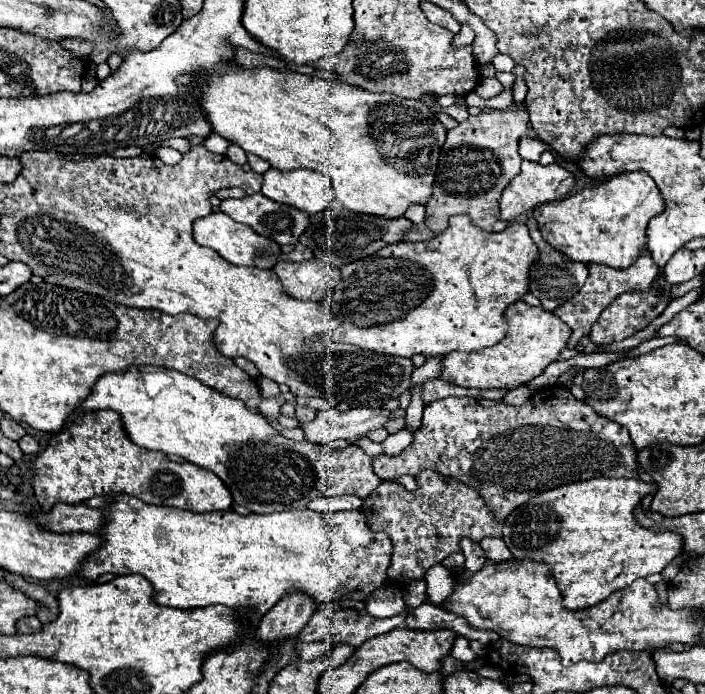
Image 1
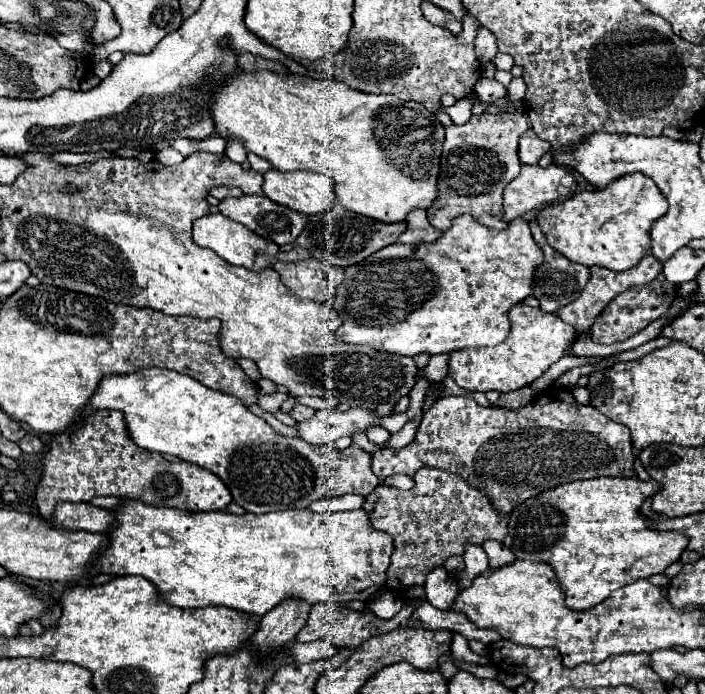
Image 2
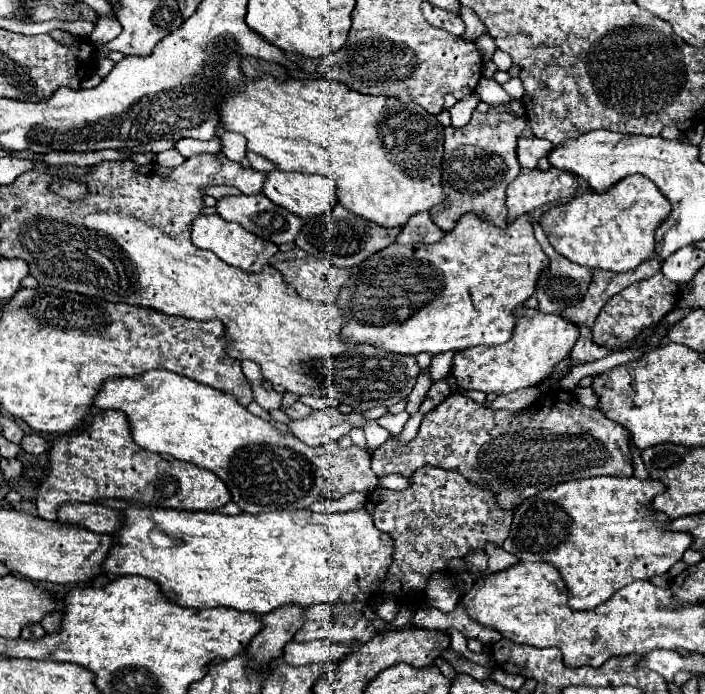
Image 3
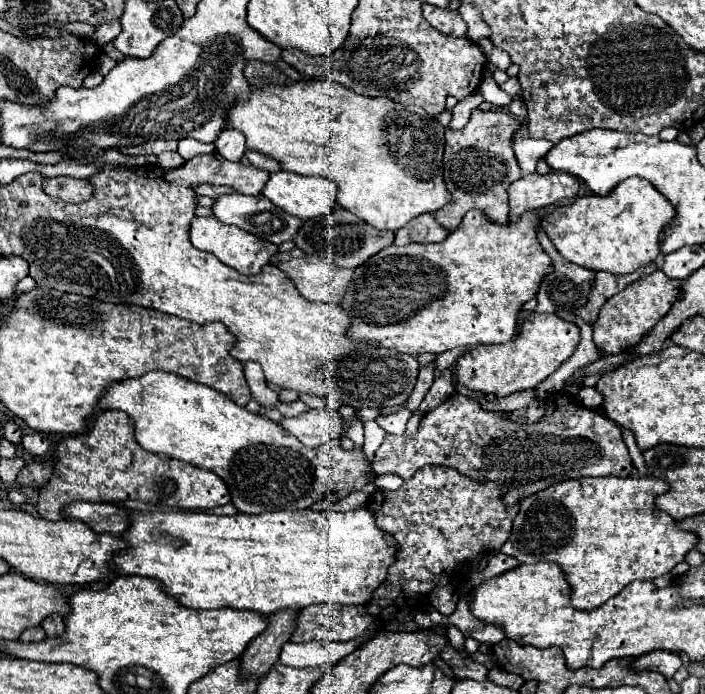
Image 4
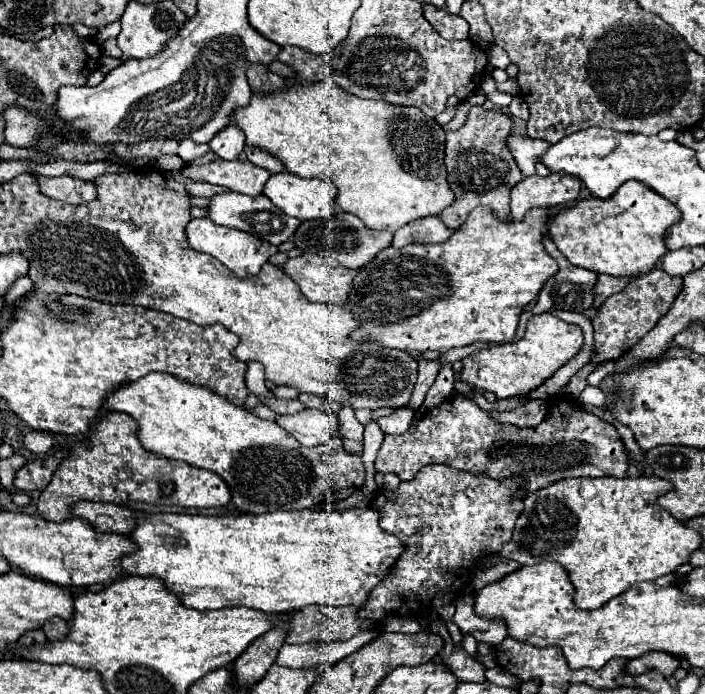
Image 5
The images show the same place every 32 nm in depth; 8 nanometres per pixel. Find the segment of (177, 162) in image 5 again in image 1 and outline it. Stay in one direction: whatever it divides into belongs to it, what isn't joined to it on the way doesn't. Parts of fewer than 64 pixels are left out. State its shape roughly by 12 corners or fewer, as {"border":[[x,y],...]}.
{"border":[[158,148],[156,156],[166,164],[182,158],[176,148]]}

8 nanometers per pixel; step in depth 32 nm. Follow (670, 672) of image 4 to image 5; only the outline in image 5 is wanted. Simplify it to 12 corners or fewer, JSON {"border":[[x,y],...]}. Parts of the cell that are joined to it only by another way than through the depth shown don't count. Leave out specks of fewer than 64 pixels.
{"border":[[648,652],[628,660],[630,674],[658,670],[670,678],[680,660],[668,652]]}

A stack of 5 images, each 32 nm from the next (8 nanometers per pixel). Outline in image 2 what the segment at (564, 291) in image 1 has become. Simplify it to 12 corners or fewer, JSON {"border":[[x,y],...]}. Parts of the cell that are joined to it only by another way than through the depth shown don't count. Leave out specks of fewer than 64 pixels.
{"border":[[540,242],[534,296],[544,312],[556,312],[580,294],[590,270]]}

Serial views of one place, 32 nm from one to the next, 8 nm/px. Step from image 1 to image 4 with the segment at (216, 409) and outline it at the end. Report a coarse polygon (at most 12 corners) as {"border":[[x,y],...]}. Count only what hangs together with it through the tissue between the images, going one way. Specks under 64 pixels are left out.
{"border":[[162,370],[112,382],[144,450],[218,474],[246,514],[364,490],[362,448],[308,448]]}

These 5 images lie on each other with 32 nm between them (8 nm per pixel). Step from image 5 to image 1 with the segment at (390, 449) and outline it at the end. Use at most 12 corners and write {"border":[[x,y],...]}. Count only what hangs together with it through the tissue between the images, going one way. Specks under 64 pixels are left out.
{"border":[[568,388],[424,408],[382,480],[434,470],[494,520],[544,490],[640,478],[628,430]]}

